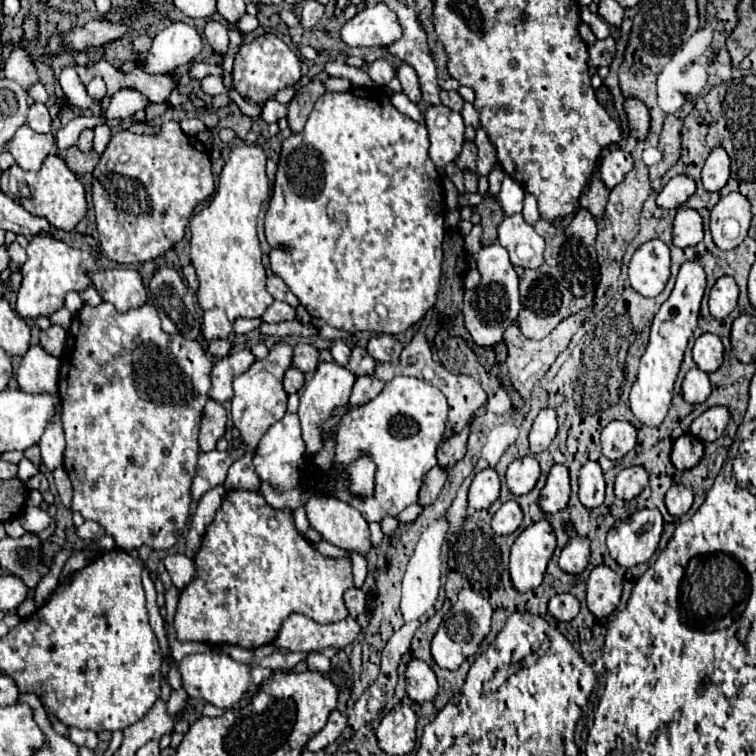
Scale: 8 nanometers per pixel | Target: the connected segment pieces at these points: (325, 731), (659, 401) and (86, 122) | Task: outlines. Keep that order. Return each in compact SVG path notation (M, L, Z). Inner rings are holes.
M335 709L331 715L329 715L329 721L327 721L327 725L315 735L315 737L311 737L309 739L309 743L307 743L307 751L321 751L321 749L325 749L329 743L333 743L341 733L343 733L343 729L347 727L347 719Z
M695 261L681 265L673 293L661 305L661 309L657 311L657 315L653 319L649 345L647 345L643 357L641 357L639 375L637 375L637 381L633 383L631 395L629 395L629 405L631 405L633 415L649 427L661 425L663 419L667 417L667 411L669 411L671 399L673 399L673 385L675 385L677 373L679 373L681 363L683 363L683 353L687 349L689 337L693 335L693 331L697 327L699 305L701 305L703 293L705 293L705 271L703 271L703 267Z
M78 116L58 130L55 136L57 147L59 150L65 150L76 145L81 132L86 128L93 129L98 125L107 125L111 128L118 126L120 122L117 119L105 120L102 117Z

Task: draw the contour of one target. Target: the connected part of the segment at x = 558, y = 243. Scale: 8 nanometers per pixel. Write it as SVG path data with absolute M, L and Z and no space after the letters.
M579 209L575 219L565 229L557 229L553 223L539 219L535 223L535 231L547 241L545 263L535 271L527 269L519 281L521 313L517 321L525 337L543 339L559 321L579 313L595 301L599 285L599 263L595 253L597 225L587 209Z

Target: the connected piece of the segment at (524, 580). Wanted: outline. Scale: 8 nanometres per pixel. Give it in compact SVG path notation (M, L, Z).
M547 519L533 523L515 539L509 563L509 575L515 589L529 591L541 585L555 547L555 531Z

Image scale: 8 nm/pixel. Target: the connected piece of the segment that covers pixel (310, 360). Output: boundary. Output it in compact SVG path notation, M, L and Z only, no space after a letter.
M299 343L293 347L293 367L307 373L307 371L315 371L317 365L319 365L319 351L313 345Z

